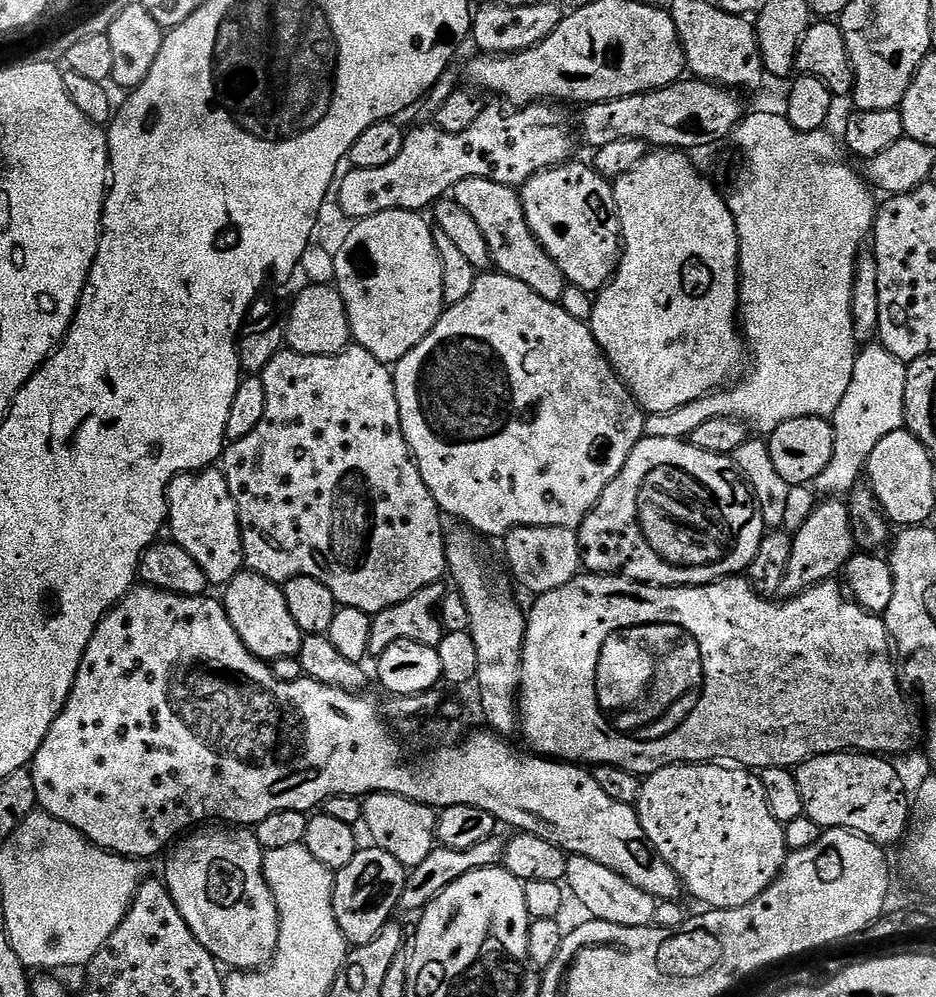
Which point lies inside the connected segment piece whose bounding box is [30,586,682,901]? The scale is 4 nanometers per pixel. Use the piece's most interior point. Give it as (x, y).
(171, 721)

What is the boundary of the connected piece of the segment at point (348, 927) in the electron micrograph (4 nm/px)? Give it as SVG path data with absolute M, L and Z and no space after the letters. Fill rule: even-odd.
M375 846L367 847L357 850L348 865L335 873L332 886L334 918L352 946L375 944L381 939L380 931L387 926L392 911L395 913L399 909L408 877L402 862L398 862L394 854L386 854L386 850Z

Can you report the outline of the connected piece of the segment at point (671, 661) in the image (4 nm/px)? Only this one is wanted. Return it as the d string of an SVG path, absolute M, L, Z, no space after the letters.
M643 624L623 628L603 643L596 671L599 706L625 734L638 732L639 739L657 740L672 733L692 712L702 688L701 652L682 627Z

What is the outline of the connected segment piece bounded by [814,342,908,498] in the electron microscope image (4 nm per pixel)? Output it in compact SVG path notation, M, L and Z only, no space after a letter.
M879 342L865 343L857 351L854 378L850 378L850 386L846 386L846 394L830 418L834 430L834 454L830 458L830 466L826 466L814 481L817 493L836 498L851 492L861 483L870 454L874 454L874 446L878 446L886 434L894 434L905 427L907 377L908 364L894 358L894 354Z

